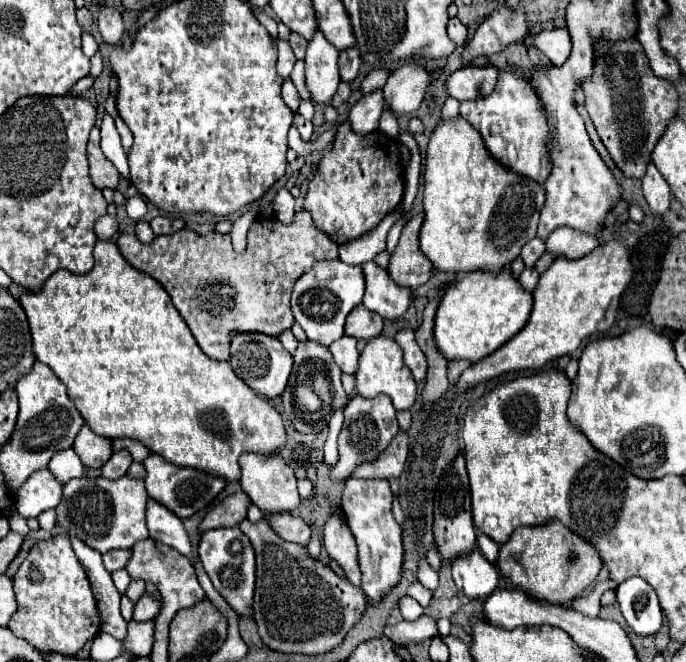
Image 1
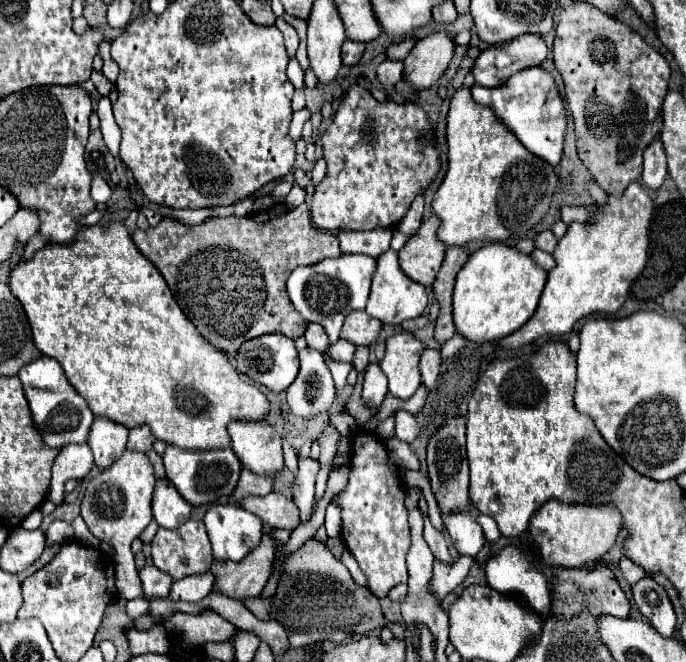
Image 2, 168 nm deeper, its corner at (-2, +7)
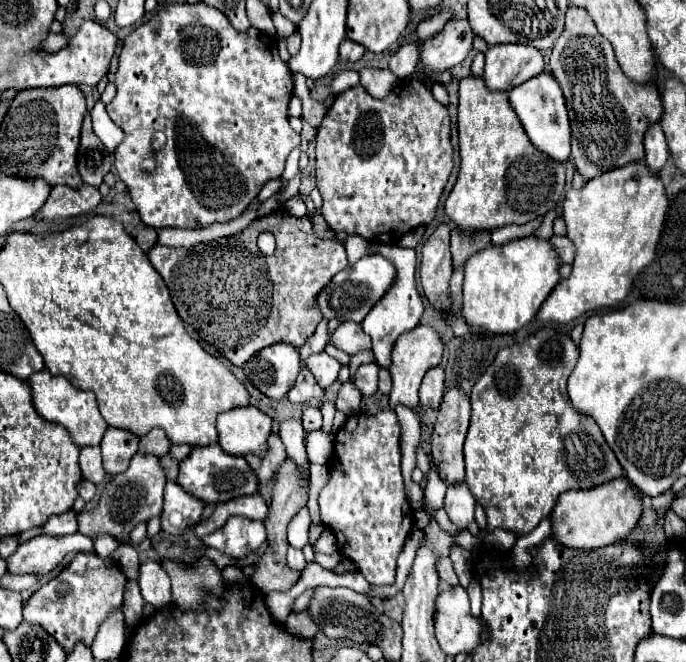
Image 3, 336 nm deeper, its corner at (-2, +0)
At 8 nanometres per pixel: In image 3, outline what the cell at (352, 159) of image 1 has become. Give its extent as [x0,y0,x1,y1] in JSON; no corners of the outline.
[316,78,452,244]

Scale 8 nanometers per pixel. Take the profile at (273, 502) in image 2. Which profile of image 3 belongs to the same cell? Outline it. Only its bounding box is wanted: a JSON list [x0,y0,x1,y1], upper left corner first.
[204,492,268,534]

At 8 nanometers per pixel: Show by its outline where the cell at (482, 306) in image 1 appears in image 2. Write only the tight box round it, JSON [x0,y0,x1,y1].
[454,243,548,343]

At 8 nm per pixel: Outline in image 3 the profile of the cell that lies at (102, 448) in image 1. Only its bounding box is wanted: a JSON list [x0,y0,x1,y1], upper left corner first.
[102,428,138,474]

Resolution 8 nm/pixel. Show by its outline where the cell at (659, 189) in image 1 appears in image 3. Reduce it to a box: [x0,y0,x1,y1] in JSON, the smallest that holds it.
[644,124,668,174]

